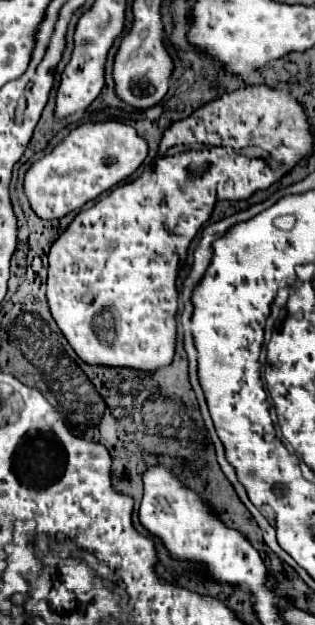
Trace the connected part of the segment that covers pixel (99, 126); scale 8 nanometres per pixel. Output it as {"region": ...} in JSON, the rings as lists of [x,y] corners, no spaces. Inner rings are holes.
{"region":[[[89,120],[69,132],[51,152],[35,160],[23,178],[23,190],[31,210],[43,220],[63,218],[83,208],[105,190],[127,180],[147,158],[149,144],[129,124],[117,120]]]}

